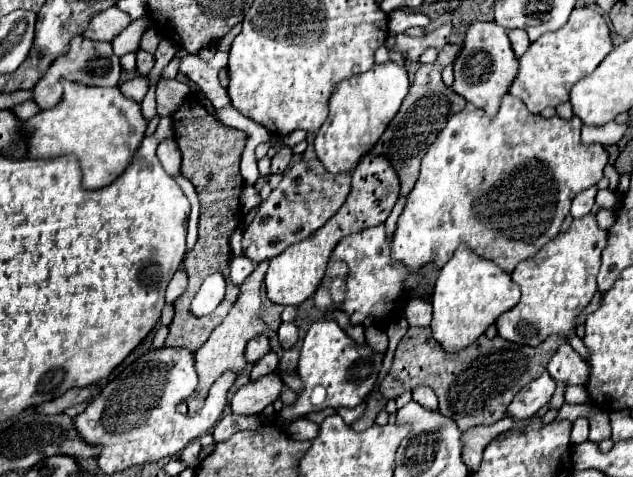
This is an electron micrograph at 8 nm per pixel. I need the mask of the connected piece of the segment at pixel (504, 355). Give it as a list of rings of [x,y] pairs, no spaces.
[[[410,327],[394,351],[392,367],[380,385],[380,395],[368,399],[366,413],[352,423],[352,429],[368,429],[388,399],[396,399],[402,391],[414,389],[416,385],[430,385],[438,395],[438,411],[446,417],[452,417],[462,431],[476,425],[492,425],[506,415],[506,409],[516,393],[528,385],[528,381],[540,377],[540,373],[546,371],[548,357],[552,357],[560,341],[566,339],[548,337],[538,347],[522,347],[500,337],[488,339],[482,335],[466,349],[448,353],[432,337],[430,327]]]

